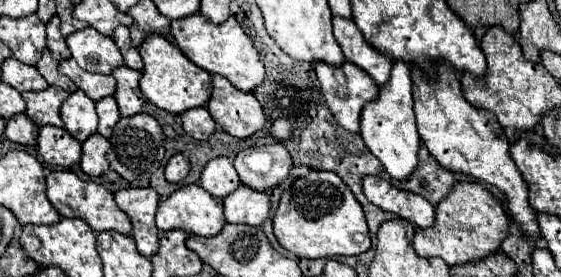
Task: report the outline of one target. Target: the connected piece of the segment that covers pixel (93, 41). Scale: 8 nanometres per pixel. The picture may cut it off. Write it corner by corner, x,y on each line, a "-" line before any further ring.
93,27
77,31
67,37
71,57
77,65
91,73
111,73
123,65
123,55
111,37
101,35

